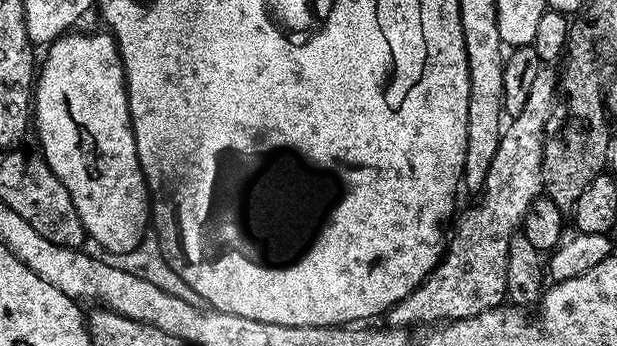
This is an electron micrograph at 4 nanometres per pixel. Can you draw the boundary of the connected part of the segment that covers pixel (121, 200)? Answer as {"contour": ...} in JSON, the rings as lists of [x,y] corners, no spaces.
{"contour":[[[69,33],[61,35],[55,43],[47,48],[48,56],[42,59],[38,67],[38,74],[34,80],[34,135],[40,138],[39,154],[50,165],[50,169],[66,185],[70,193],[70,201],[74,201],[74,209],[78,209],[78,217],[82,221],[87,238],[92,239],[100,247],[108,250],[109,256],[125,255],[130,253],[140,242],[146,238],[147,229],[150,227],[150,196],[148,194],[148,183],[144,180],[142,165],[138,161],[138,149],[134,141],[132,132],[132,122],[130,121],[130,109],[128,108],[128,86],[124,84],[124,66],[120,64],[120,50],[116,47],[116,41],[111,34],[104,35],[76,35]]]}

